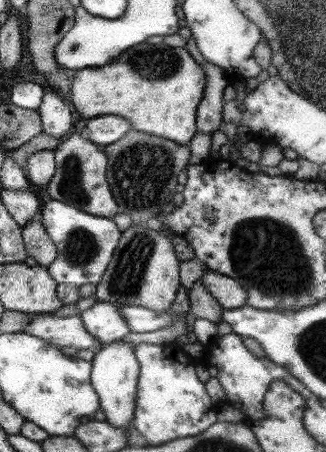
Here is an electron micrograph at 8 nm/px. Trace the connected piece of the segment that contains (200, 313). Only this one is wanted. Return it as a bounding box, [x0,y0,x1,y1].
[187,279,222,325]

